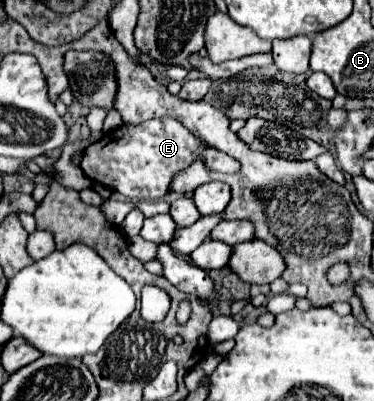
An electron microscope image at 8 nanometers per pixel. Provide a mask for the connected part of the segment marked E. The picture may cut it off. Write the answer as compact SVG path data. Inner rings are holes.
M154 118L138 126L122 124L120 128L106 132L98 142L86 148L80 168L90 180L100 182L110 190L124 194L126 198L158 200L168 194L168 184L174 174L194 164L196 160L204 160L204 166L212 172L238 172L238 160L220 150L214 150L212 146L206 146L200 142L200 138L194 138L194 134L190 134L190 130L186 130L186 126L182 126L178 120Z

